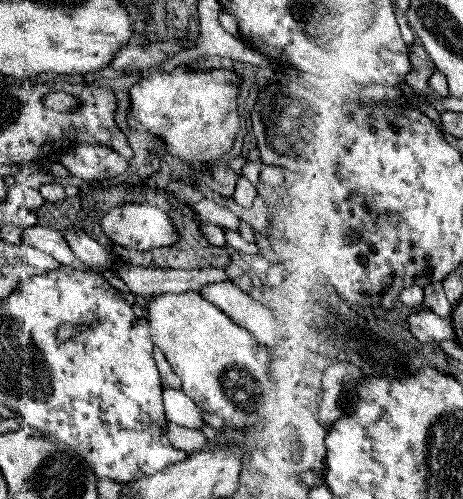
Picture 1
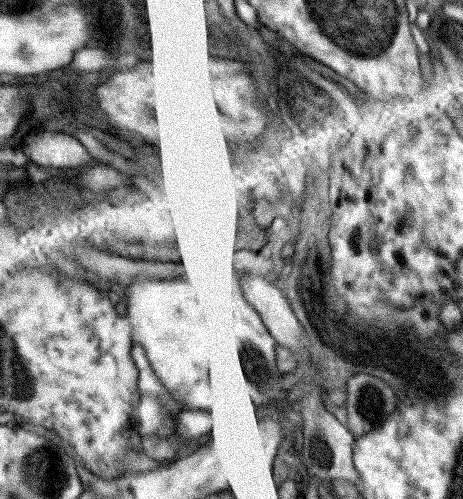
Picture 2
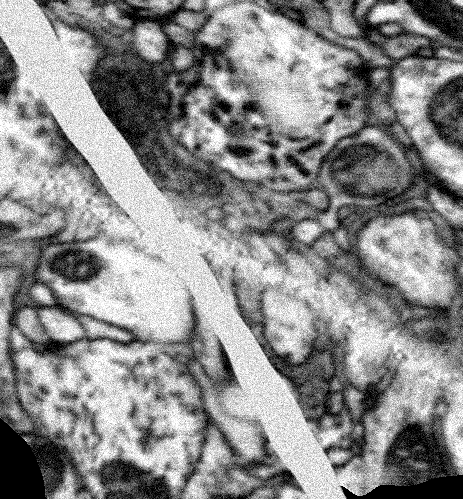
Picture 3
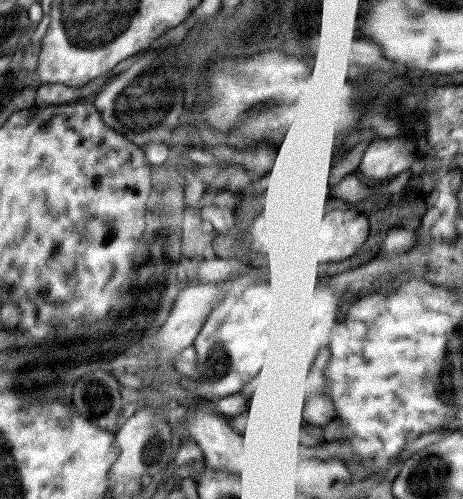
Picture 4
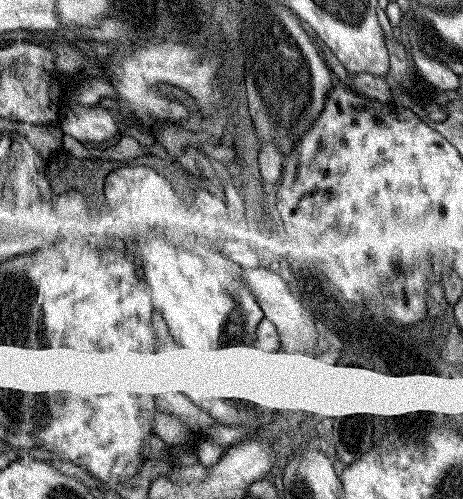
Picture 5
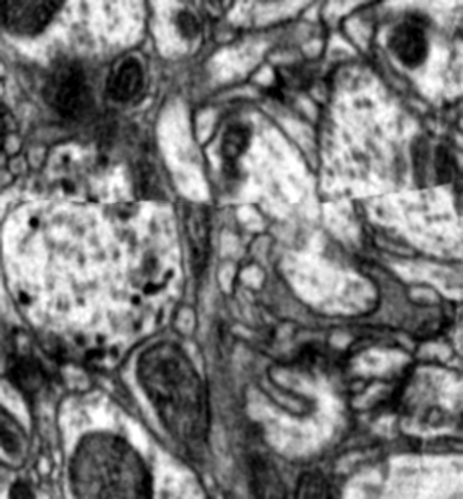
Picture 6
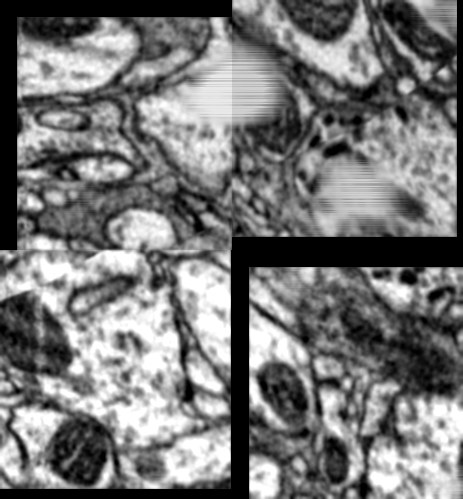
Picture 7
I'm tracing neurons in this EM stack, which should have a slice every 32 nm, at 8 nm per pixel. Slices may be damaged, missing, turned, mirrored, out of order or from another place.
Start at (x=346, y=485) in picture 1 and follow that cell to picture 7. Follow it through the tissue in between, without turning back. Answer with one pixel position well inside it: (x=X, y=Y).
(x=457, y=490)

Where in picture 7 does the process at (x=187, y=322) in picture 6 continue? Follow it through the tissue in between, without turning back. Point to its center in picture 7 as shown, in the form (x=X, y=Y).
(x=246, y=163)

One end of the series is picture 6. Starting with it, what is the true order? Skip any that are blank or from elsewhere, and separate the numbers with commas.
6, 5, 4, 2, 3, 1, 7

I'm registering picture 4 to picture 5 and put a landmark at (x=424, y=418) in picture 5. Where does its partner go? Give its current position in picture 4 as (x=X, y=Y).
(x=17, y=389)

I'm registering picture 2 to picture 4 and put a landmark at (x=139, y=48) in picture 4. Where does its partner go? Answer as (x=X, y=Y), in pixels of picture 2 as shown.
(x=309, y=53)

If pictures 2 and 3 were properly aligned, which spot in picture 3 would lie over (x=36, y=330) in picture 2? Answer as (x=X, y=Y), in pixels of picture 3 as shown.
(x=156, y=445)

